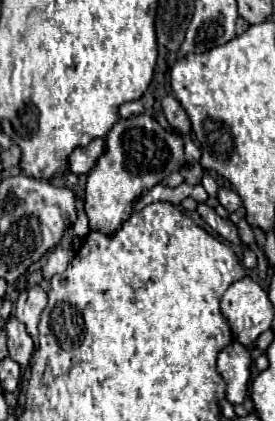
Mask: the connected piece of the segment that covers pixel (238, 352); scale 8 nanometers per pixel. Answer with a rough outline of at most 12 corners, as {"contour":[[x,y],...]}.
{"contour":[[236,341],[218,355],[226,399],[248,393],[250,351]]}

